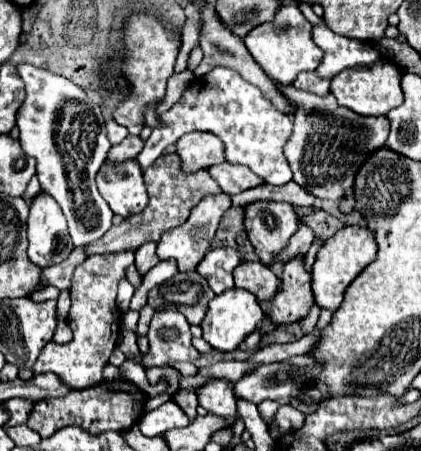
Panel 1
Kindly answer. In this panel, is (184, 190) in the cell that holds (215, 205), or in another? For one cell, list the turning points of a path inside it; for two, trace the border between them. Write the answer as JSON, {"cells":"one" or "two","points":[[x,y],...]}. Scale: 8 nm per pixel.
{"cells":"two","points":[[157,243],[164,232],[182,226],[190,217],[192,210],[205,197],[217,196],[222,192]]}

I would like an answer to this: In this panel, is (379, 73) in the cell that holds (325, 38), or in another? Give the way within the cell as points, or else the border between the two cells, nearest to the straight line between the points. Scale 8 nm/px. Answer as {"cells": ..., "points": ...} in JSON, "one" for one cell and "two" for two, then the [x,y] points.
{"cells":"two","points":[[331,79],[334,78],[336,74],[342,72],[342,70],[348,68],[370,67],[376,64],[376,62],[382,61],[384,58]]}

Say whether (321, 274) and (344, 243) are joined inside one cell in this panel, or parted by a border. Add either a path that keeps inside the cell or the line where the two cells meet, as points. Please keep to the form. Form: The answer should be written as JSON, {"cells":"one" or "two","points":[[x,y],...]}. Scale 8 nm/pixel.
{"cells":"one","points":[[334,263]]}

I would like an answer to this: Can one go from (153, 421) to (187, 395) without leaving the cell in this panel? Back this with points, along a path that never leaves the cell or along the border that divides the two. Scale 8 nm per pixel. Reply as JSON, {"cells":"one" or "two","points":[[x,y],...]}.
{"cells":"two","points":[[173,400],[182,408],[191,421]]}

